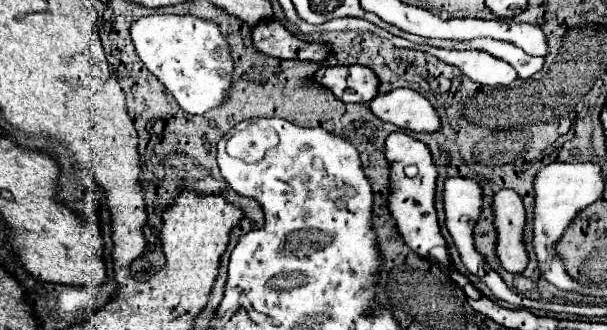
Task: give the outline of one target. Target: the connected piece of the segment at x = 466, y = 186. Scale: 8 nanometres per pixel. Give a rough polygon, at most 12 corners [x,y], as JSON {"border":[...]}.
{"border":[[470,177],[444,183],[448,231],[472,271],[472,233],[482,187]]}

